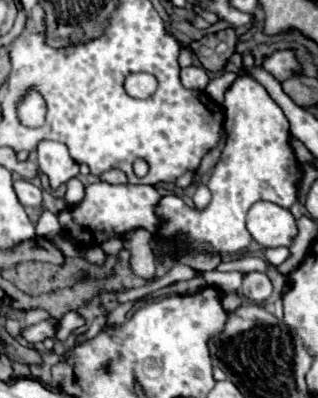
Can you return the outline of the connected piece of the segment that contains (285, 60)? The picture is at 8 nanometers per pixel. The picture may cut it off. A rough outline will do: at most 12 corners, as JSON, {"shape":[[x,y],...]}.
{"shape":[[290,50],[274,52],[262,68],[276,80],[296,74],[298,62]]}

